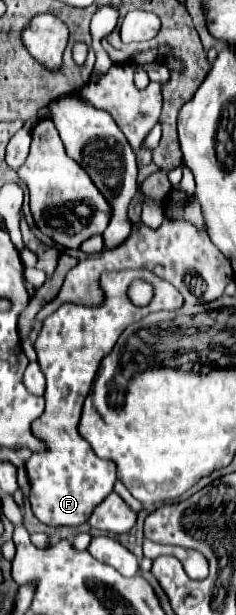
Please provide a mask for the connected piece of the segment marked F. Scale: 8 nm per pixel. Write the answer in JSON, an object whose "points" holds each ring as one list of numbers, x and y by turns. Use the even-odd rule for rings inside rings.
{"points":[[119,270,119,272,103,272,101,274,101,288,103,288,103,302,99,306,85,306,85,304,73,304,67,302,63,304,53,316,49,316,43,322,41,334,35,342,35,352,37,352,37,360,47,376,47,390,45,390,45,412,33,422,33,432,35,436,39,436,41,440,47,440,47,452,41,454,33,454,27,462,27,474,29,474,29,482,31,482,31,508,35,512,35,516,47,524,47,526,81,526,89,520,89,516,93,514,95,506,99,502,103,502,115,486,115,464,107,462,99,456,95,456,95,452,91,450,89,442,83,440,83,436,77,432,77,424,79,424,79,416,81,416,81,408,85,402,85,396,89,394,89,388,93,384,93,378,97,374,99,362,113,350,117,338,121,336,121,332,141,320,143,316,157,312,157,310,177,310,183,306,183,296,163,278,155,276,151,270],[133,278,147,278,153,288,155,288,155,296,153,302,145,308,137,308,131,304,129,296,127,296,127,288,133,282]]}

